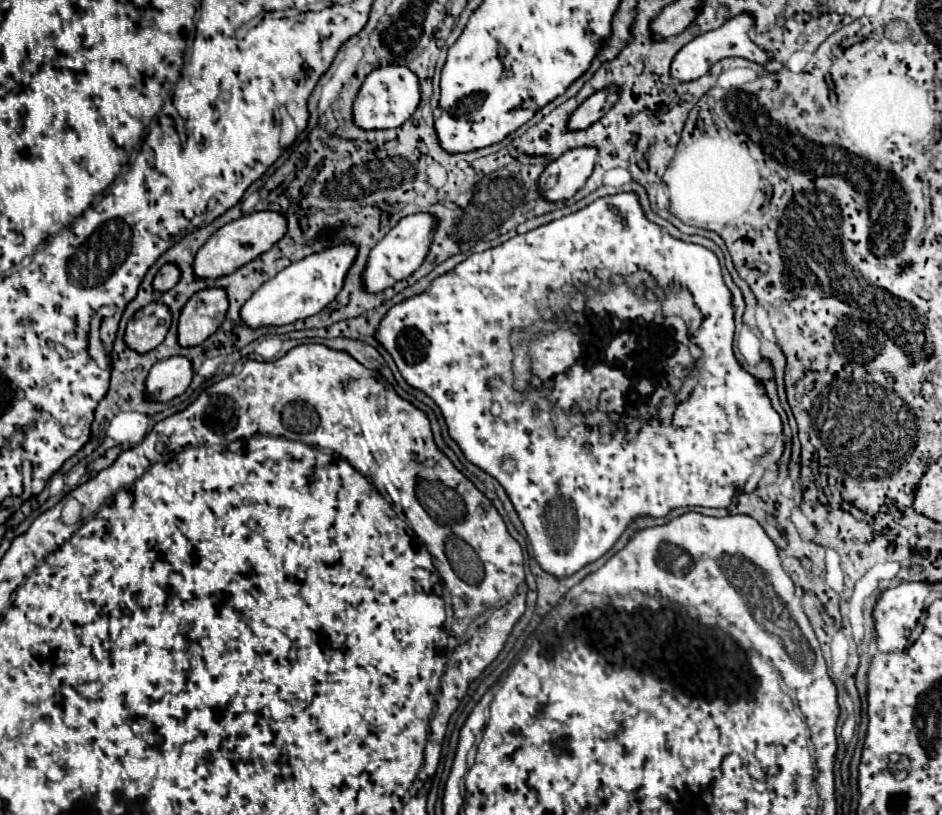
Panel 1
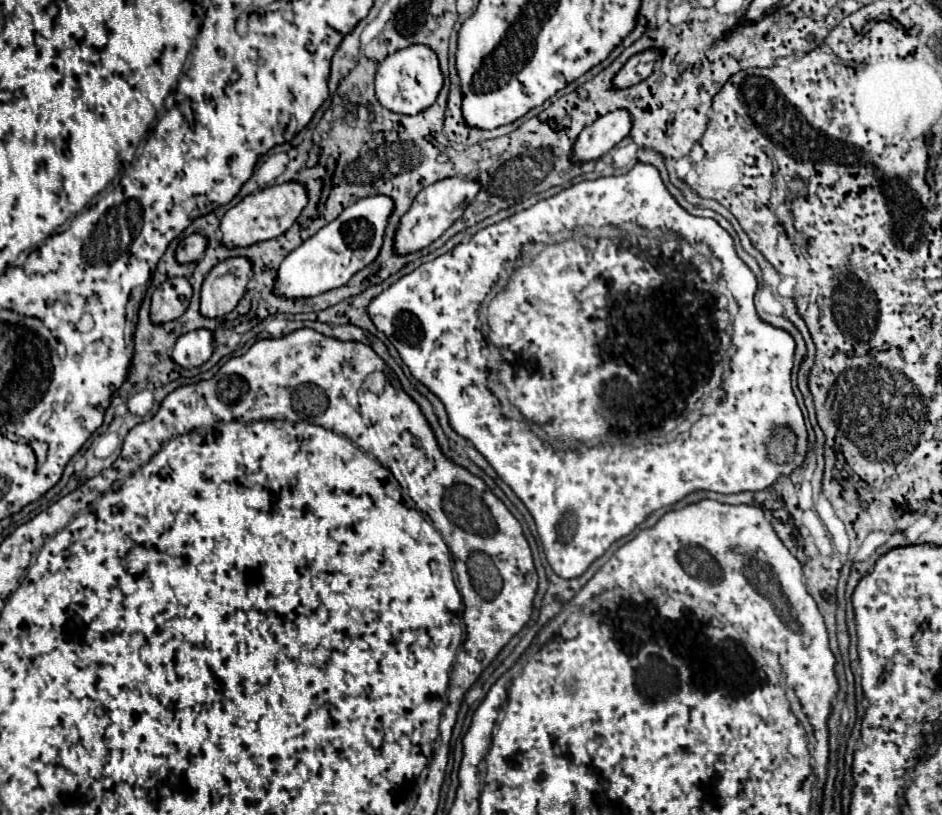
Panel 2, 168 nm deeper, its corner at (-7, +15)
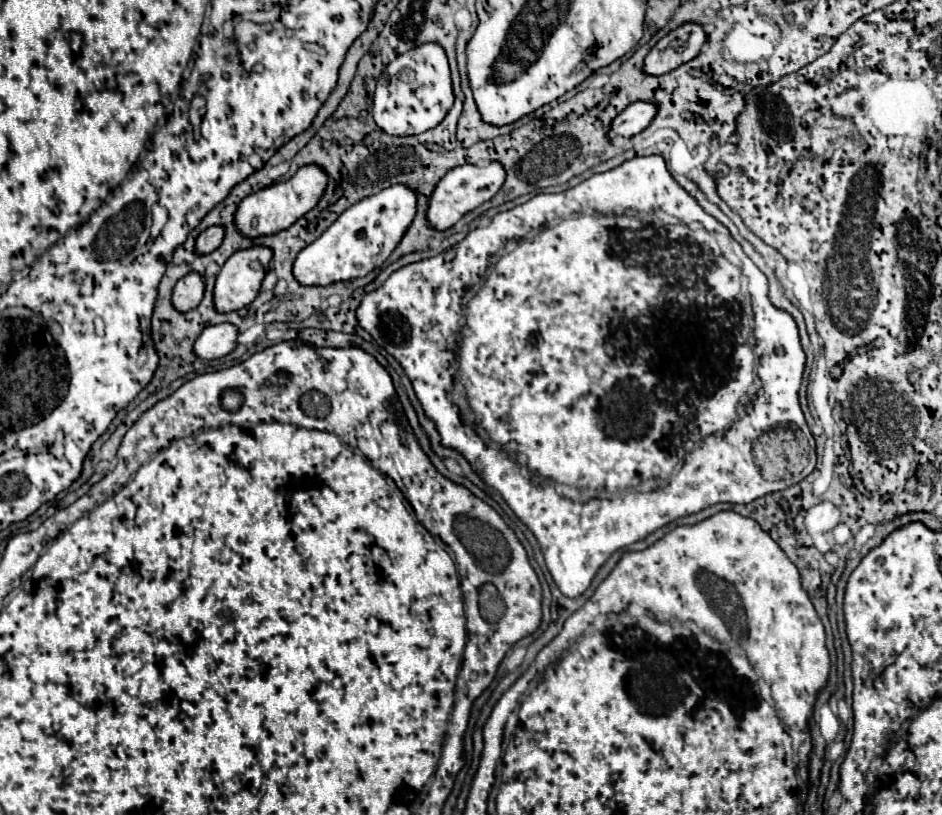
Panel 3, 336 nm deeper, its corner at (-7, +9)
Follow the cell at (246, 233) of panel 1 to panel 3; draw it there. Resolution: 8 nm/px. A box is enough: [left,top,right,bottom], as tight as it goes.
[235,164,329,238]

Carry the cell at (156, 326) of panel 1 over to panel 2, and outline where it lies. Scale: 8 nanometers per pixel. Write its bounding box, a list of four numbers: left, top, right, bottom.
[149,278,191,324]

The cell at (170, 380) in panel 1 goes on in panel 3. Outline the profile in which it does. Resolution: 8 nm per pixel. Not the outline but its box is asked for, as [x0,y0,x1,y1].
[195,322,237,360]

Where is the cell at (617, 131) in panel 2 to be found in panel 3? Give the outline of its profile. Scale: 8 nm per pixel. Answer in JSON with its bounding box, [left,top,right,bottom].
[609,102,657,136]

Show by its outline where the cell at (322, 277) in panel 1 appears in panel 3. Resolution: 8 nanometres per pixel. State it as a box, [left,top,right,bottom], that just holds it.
[293,184,417,286]

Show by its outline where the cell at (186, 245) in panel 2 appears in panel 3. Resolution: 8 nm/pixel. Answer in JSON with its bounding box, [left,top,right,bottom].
[195,226,225,254]

